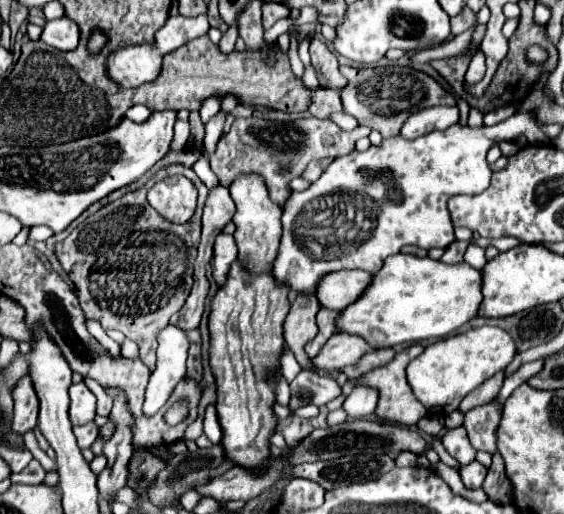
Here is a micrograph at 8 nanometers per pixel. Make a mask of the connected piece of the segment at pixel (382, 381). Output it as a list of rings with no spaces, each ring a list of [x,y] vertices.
[[[414,344],[414,346],[406,348],[404,352],[396,354],[396,358],[394,358],[390,364],[380,366],[380,368],[374,368],[374,370],[370,370],[370,372],[366,372],[366,374],[362,374],[360,378],[352,380],[352,382],[354,382],[354,386],[366,384],[366,386],[370,386],[370,388],[378,390],[380,398],[378,398],[378,406],[376,406],[376,412],[374,412],[378,420],[384,420],[384,422],[390,422],[390,424],[414,426],[414,424],[416,424],[416,422],[426,414],[426,408],[424,408],[416,398],[414,398],[412,388],[410,388],[410,386],[408,386],[408,382],[406,382],[406,366],[408,366],[408,364],[410,364],[410,360],[414,360],[420,352],[422,352],[422,346]]]

